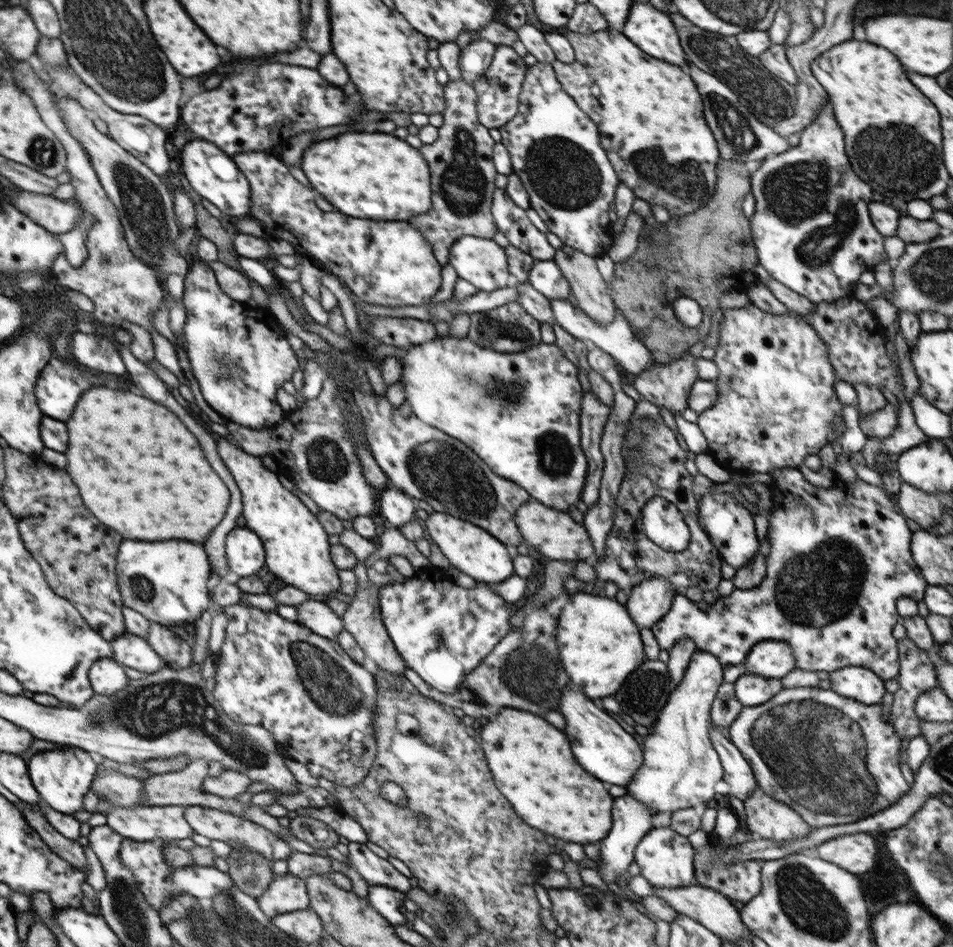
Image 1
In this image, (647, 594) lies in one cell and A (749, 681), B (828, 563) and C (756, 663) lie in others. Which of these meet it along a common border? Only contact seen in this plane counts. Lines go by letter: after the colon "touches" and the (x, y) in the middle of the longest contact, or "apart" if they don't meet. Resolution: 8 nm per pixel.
A: apart
B: touches (667, 612)
C: apart

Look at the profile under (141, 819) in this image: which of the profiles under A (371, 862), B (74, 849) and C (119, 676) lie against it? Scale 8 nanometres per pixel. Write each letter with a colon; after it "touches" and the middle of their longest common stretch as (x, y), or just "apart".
A: apart
B: apart
C: apart

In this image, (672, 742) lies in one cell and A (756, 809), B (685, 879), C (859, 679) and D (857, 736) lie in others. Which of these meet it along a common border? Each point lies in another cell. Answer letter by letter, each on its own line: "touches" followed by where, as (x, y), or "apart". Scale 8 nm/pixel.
A: apart
B: touches (661, 827)
C: apart
D: touches (716, 751)

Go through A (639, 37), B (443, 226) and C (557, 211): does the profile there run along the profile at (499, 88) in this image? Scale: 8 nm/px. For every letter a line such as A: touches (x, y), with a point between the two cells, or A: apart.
A: apart
B: touches (476, 108)
C: touches (518, 101)

